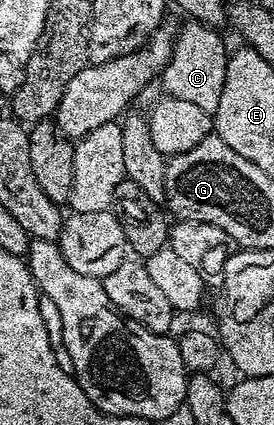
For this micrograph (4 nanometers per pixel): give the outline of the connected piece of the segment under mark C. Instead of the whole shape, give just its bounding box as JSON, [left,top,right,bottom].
[159,19,229,114]

